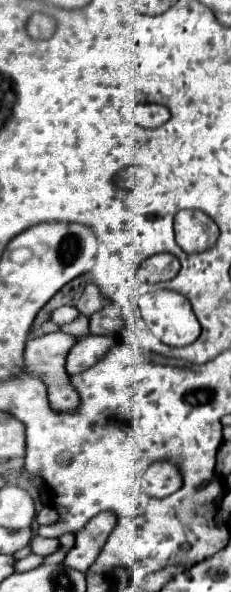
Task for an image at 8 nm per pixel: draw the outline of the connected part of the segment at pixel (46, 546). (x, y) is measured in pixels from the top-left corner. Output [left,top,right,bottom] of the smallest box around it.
[30,535,60,555]

